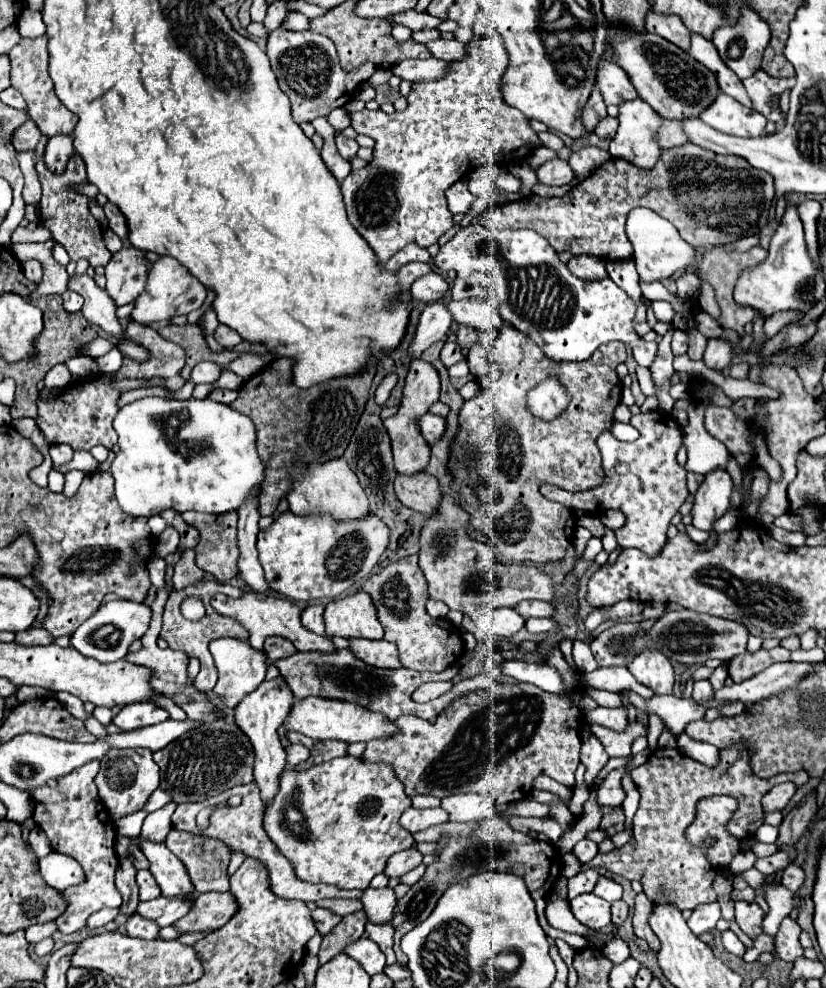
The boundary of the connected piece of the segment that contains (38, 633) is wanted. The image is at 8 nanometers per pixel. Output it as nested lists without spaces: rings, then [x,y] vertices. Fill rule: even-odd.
[[[34,625],[32,629],[26,629],[26,631],[18,631],[16,633],[16,639],[14,639],[18,645],[26,645],[26,647],[36,647],[36,645],[48,645],[48,643],[52,643],[54,641],[54,637],[46,631],[46,629],[42,629],[42,627],[38,627],[38,625]]]

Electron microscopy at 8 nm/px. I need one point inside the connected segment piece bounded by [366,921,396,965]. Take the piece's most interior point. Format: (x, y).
(382, 933)

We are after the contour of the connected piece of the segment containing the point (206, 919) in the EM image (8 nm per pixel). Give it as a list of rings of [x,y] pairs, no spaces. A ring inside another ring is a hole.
[[[202,893],[196,897],[188,915],[172,923],[172,927],[180,933],[214,931],[226,925],[236,909],[236,901],[232,901],[230,893]]]

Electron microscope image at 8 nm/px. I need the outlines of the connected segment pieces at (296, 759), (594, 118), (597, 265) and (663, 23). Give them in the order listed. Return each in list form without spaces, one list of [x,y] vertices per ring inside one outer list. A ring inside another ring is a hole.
[[[290,745],[290,747],[286,747],[286,753],[288,753],[288,765],[290,767],[294,767],[294,765],[298,765],[310,757],[310,751],[304,745]]]
[[[594,89],[590,99],[588,99],[588,103],[586,103],[586,107],[584,107],[584,111],[582,111],[582,125],[586,127],[588,133],[592,133],[594,127],[598,125],[598,121],[604,119],[604,117],[606,117],[604,99],[600,97],[600,91]]]
[[[572,257],[568,261],[568,269],[582,281],[598,281],[608,277],[604,261],[598,257]]]
[[[650,9],[646,15],[646,31],[656,33],[664,37],[666,41],[678,45],[680,49],[688,51],[690,31],[684,27],[684,21],[676,15],[664,15],[664,13],[656,13]]]

